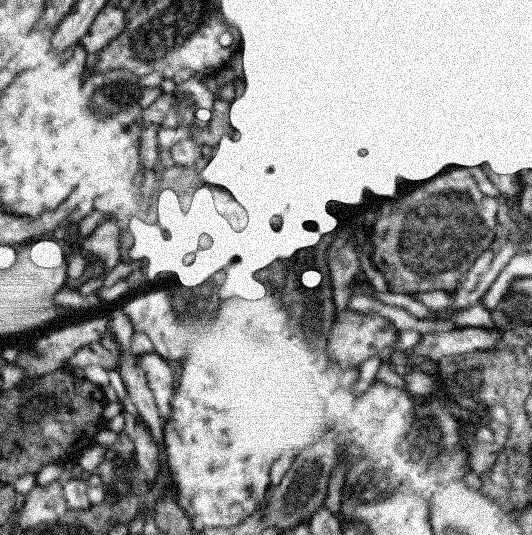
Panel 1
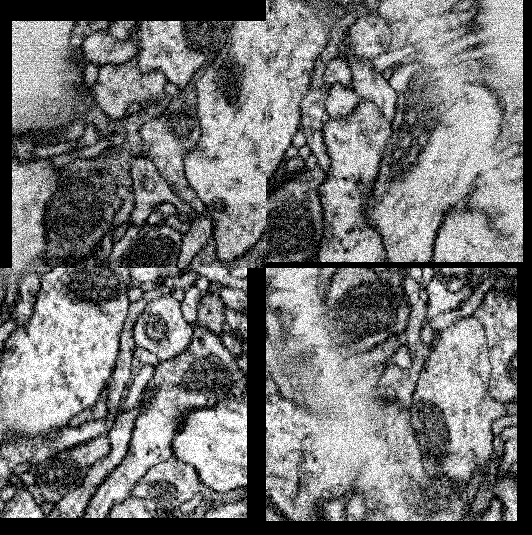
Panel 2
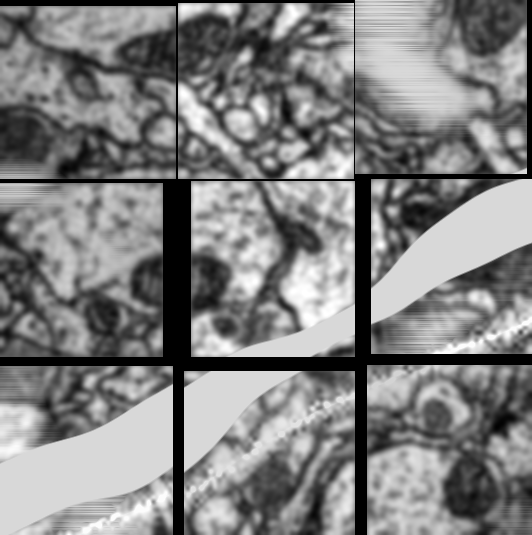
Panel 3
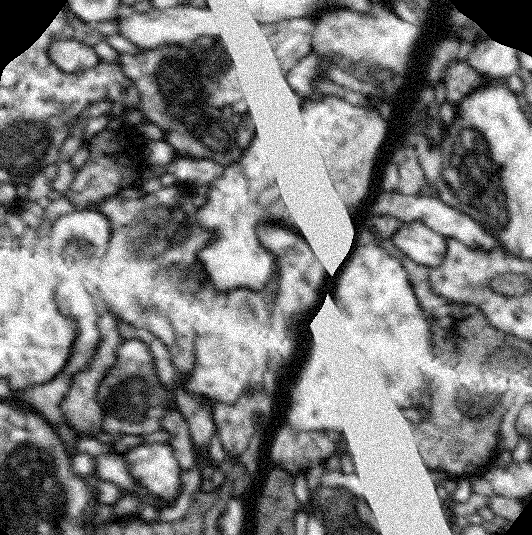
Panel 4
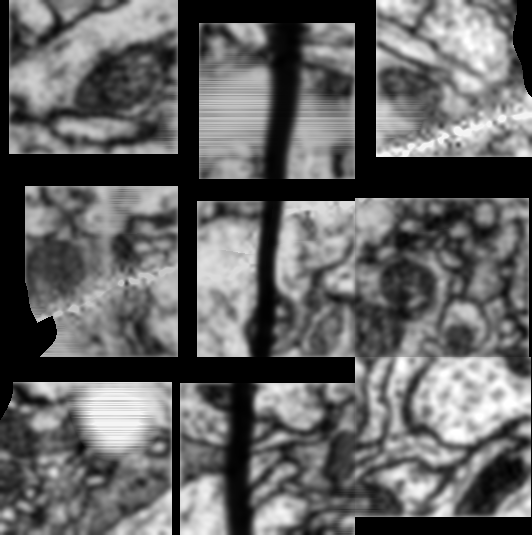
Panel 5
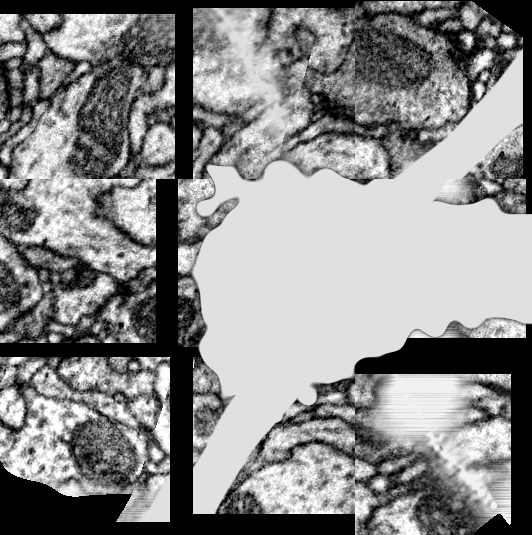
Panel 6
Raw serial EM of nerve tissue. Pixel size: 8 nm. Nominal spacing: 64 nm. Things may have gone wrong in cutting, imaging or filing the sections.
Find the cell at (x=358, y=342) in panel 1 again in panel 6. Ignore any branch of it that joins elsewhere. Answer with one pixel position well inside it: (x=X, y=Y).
(x=164, y=143)

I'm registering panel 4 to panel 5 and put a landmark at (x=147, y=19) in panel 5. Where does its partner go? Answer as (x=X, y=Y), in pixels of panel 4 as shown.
(x=490, y=108)

